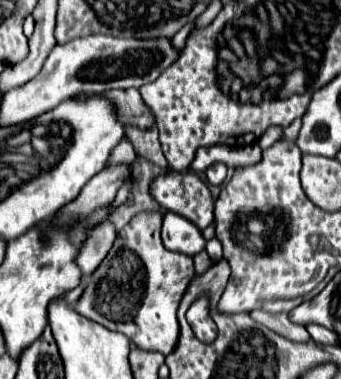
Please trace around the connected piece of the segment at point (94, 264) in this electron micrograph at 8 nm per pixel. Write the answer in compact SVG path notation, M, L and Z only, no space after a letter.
M105 221L97 229L93 229L93 233L89 233L89 239L85 241L77 257L77 265L81 267L85 277L89 277L101 265L101 261L113 247L113 241L115 241L115 227L111 225L111 221Z

